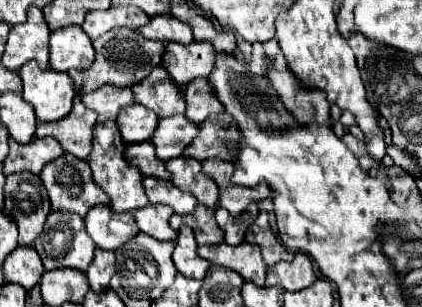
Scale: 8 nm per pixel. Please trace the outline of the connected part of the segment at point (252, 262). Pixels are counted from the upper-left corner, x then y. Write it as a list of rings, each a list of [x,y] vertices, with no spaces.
[[[220,242],[216,246],[198,248],[198,254],[212,264],[220,264],[238,272],[244,280],[264,286],[268,266],[262,260],[262,254],[258,252],[258,248],[254,248],[254,244],[242,242],[238,246],[228,246],[226,242]]]

